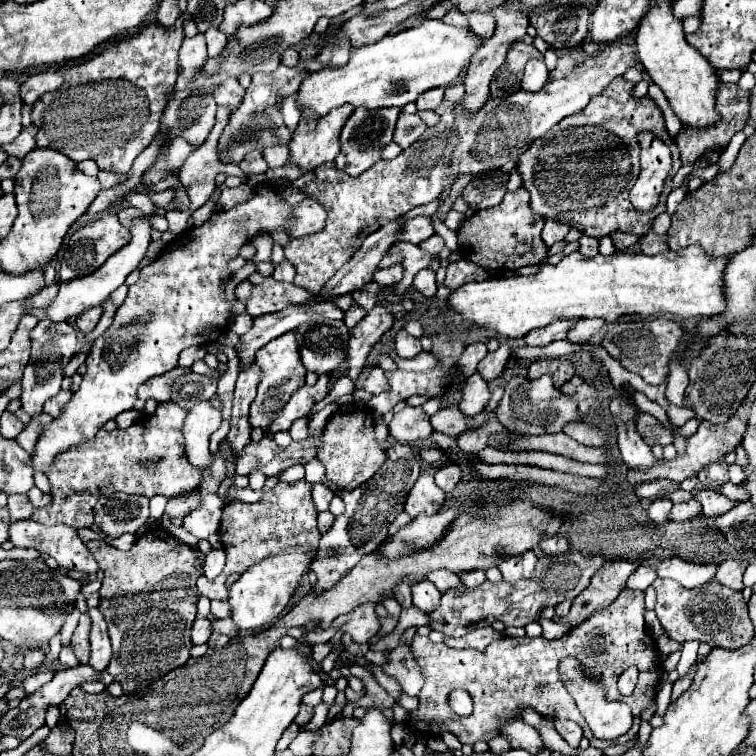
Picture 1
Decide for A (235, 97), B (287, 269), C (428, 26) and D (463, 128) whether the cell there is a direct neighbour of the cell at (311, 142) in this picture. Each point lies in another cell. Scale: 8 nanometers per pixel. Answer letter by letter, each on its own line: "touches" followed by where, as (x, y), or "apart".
A: apart
B: apart
C: touches (323, 116)
D: touches (323, 163)

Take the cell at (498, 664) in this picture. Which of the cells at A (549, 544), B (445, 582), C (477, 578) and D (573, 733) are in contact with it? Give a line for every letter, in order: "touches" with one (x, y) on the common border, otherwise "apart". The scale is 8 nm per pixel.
A: apart
B: apart
C: apart
D: touches (572, 721)

